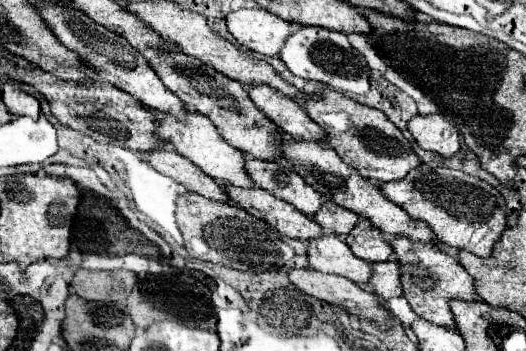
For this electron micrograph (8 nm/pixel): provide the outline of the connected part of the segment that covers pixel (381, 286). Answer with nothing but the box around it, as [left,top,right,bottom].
[368,259,402,301]

